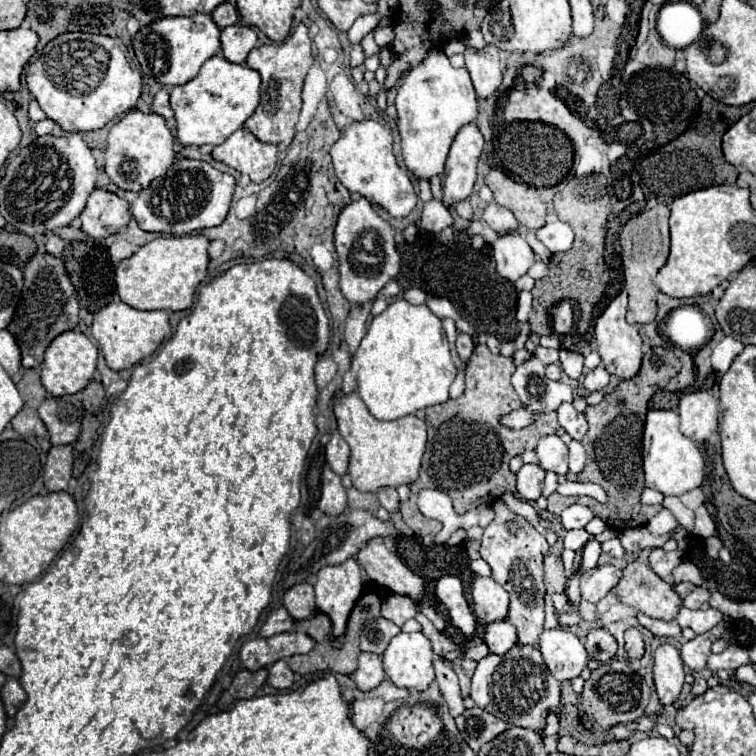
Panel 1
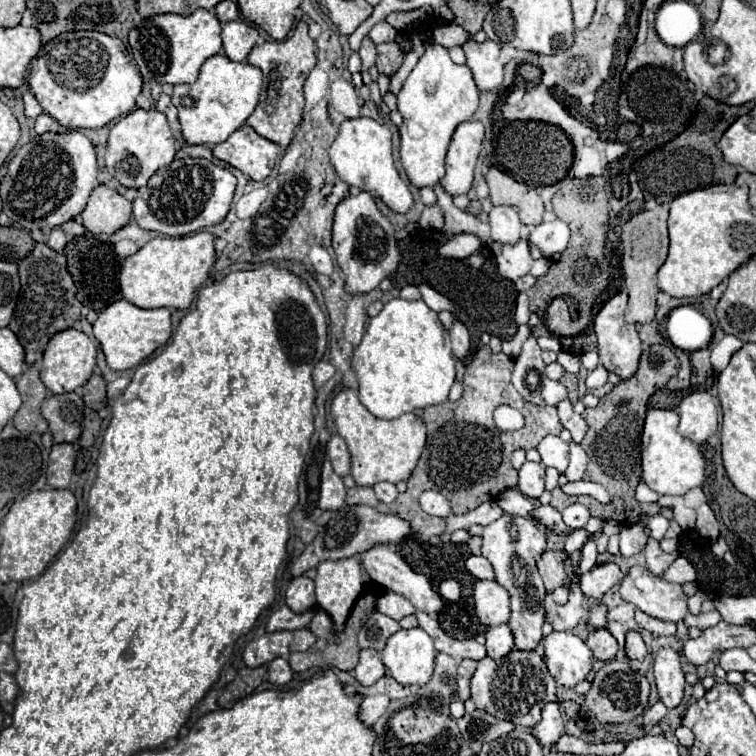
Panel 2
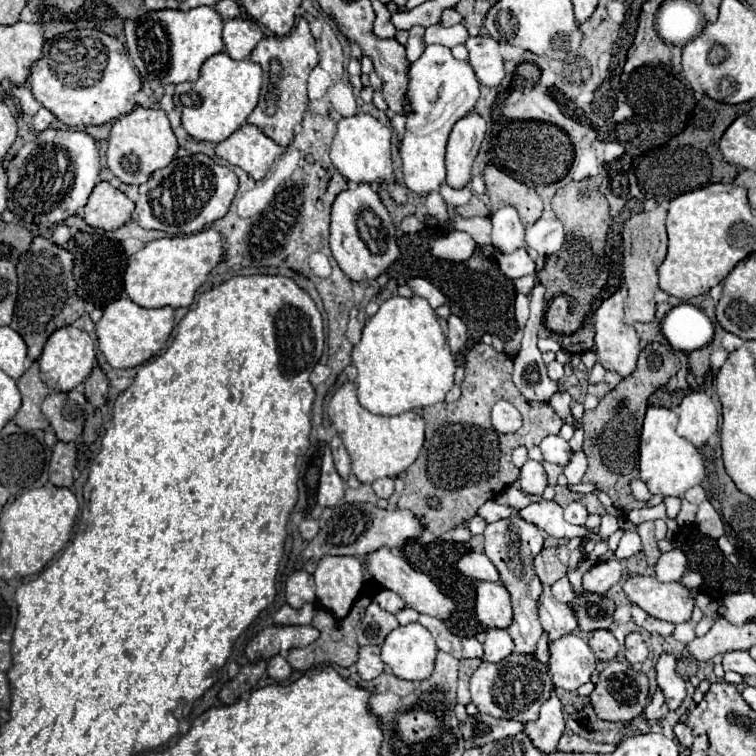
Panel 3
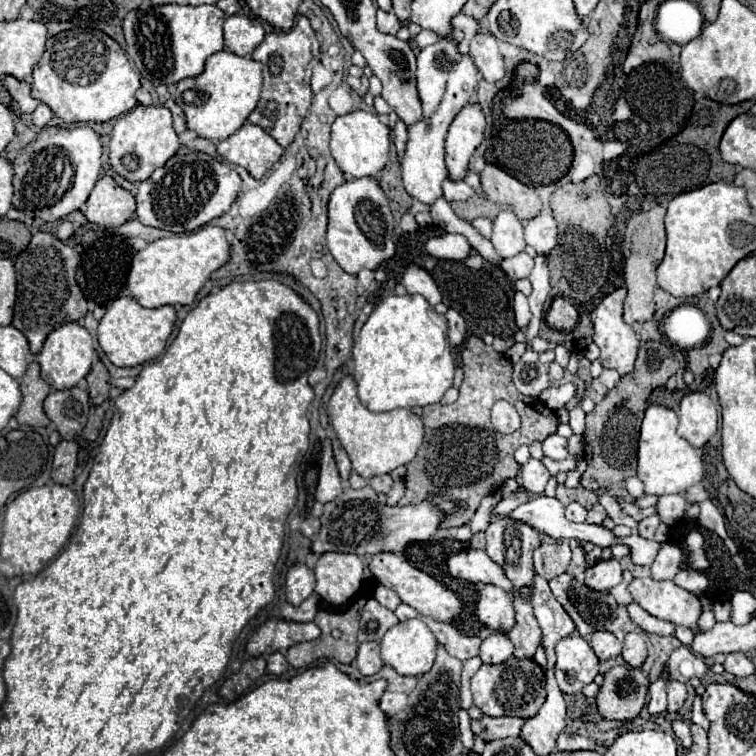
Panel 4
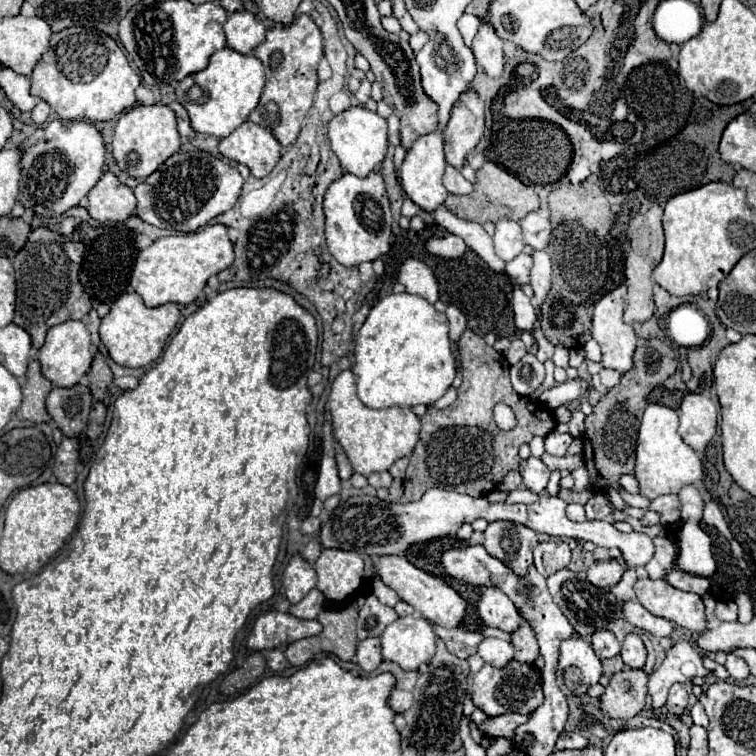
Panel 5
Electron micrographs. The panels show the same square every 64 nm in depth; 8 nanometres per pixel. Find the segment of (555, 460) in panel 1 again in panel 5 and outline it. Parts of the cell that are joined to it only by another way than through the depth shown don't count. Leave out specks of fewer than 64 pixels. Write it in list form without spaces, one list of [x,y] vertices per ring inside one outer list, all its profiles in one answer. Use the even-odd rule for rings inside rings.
[[[550,432],[548,436],[546,436],[546,452],[550,452],[550,454],[554,454],[554,456],[564,456],[566,454],[566,450],[568,450],[568,446],[574,442],[574,438],[572,438],[572,434],[560,434],[560,432]]]

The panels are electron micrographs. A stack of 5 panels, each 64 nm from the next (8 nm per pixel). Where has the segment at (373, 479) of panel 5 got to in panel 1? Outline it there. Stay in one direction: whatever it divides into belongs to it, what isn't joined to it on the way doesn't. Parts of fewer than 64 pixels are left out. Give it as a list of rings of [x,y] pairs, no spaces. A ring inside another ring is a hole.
[[[378,488],[376,492],[380,506],[384,506],[388,512],[394,512],[398,508],[398,494],[396,488]]]

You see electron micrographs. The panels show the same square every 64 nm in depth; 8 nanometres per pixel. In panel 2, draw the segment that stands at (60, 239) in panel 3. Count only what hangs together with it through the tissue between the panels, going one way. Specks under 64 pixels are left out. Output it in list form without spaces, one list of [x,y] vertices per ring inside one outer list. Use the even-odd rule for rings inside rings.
[[[60,228],[52,230],[52,234],[48,238],[48,246],[54,248],[54,250],[58,250],[58,252],[62,252],[64,246],[66,246],[66,234],[64,234],[64,230],[60,230]]]

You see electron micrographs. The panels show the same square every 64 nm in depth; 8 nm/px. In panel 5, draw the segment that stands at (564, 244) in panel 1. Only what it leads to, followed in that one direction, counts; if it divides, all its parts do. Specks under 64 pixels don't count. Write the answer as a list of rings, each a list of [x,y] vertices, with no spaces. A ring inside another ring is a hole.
[[[530,212],[520,220],[520,226],[522,226],[524,244],[532,246],[534,250],[542,250],[548,246],[552,224],[550,224],[550,218],[546,214]]]

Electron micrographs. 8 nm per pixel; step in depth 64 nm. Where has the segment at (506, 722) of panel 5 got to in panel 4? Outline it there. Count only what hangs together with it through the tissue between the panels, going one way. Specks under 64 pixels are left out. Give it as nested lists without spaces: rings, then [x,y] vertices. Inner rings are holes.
[[[484,716],[482,720],[472,720],[472,732],[478,734],[484,742],[488,742],[488,740],[498,740],[498,738],[518,736],[522,724],[524,724],[522,718]]]

